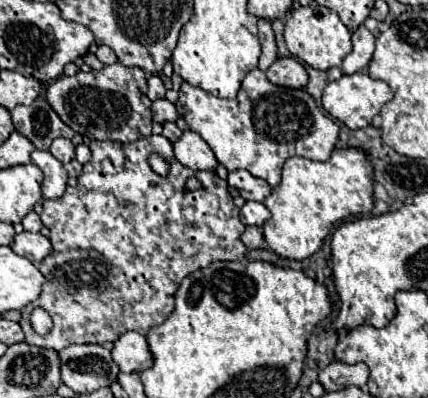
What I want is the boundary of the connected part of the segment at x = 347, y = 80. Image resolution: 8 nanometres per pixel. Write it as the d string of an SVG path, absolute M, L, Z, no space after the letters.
M356 72L352 76L342 76L340 80L330 82L322 94L322 106L330 116L334 116L342 124L346 124L350 130L360 130L360 128L370 126L372 118L376 114L380 114L380 108L388 100L392 100L392 96L394 94L386 82L372 80L366 72Z

